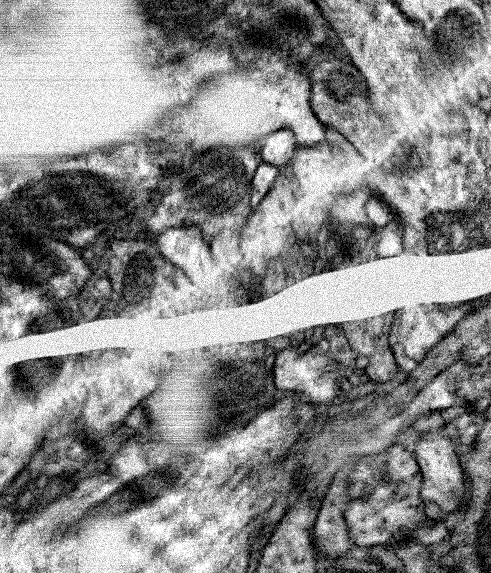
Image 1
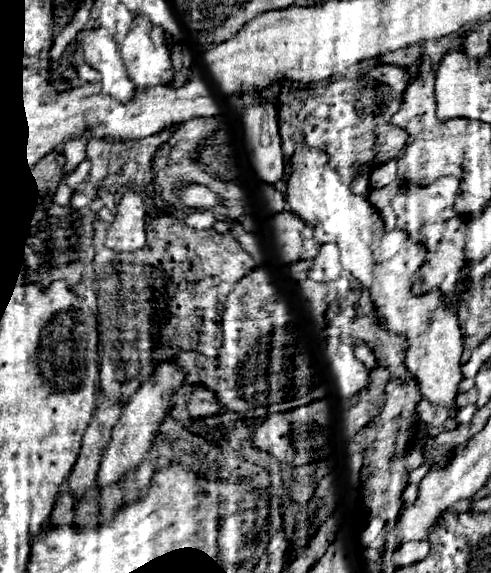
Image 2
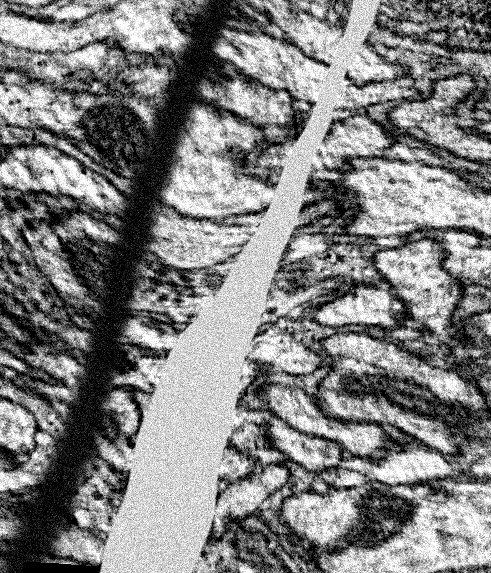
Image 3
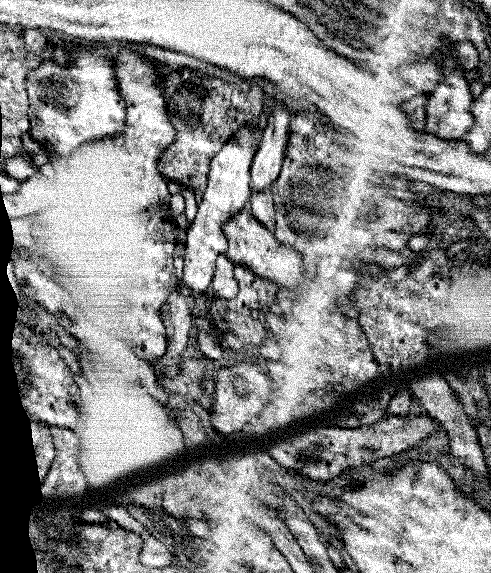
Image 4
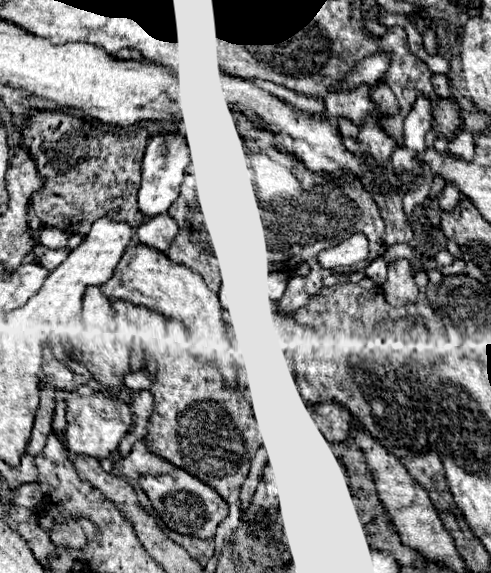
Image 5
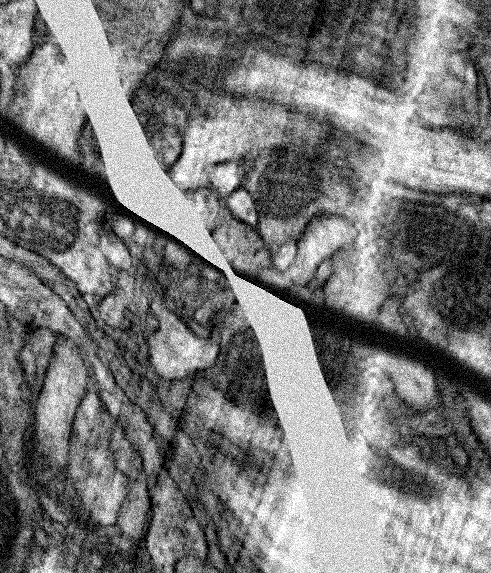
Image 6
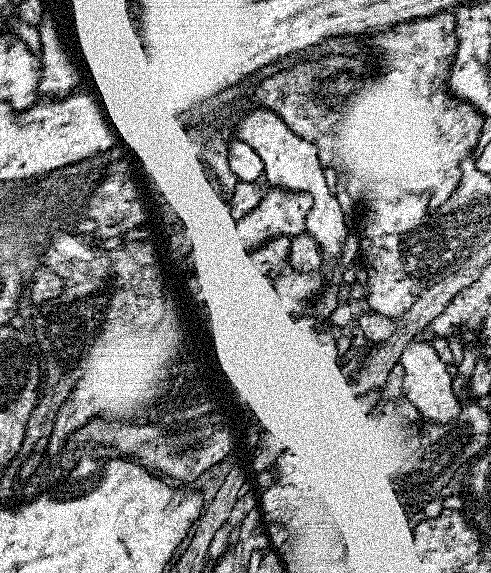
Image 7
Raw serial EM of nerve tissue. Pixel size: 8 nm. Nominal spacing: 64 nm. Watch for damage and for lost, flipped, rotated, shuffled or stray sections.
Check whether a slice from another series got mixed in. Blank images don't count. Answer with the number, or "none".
3

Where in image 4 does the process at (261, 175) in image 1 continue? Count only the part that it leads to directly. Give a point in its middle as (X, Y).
(263, 207)

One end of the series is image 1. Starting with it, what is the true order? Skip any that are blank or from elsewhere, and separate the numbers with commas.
1, 6, 7, 4, 2, 5

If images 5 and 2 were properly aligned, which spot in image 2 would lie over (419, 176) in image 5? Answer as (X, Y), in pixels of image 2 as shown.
(103, 116)

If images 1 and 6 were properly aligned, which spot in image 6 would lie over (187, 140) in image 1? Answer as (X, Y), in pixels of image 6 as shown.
(306, 136)

